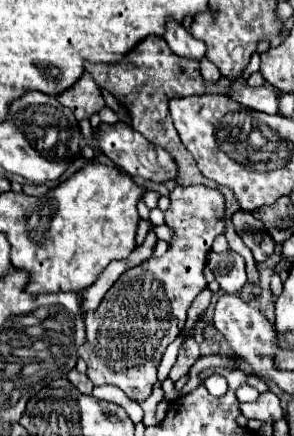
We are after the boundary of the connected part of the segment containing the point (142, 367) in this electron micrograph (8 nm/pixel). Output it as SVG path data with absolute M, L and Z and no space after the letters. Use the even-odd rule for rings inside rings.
M176 185L170 191L170 199L172 203L164 213L166 223L174 229L170 249L162 257L150 257L138 267L128 269L108 289L98 309L86 313L86 341L78 349L78 355L88 363L86 375L94 385L116 385L134 401L144 401L150 395L160 359L186 323L186 309L208 285L204 265L212 241L224 233L224 197L218 189ZM132 319L148 319L148 329L136 329Z

